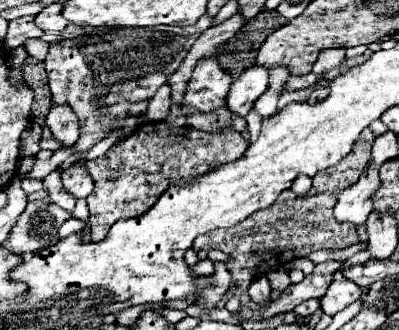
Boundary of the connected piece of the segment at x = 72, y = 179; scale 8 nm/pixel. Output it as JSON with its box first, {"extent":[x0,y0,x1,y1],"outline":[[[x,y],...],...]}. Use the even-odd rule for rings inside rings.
{"extent":[62,157,94,197],"outline":[[[78,157],[74,161],[74,165],[62,173],[64,189],[68,193],[72,193],[74,197],[88,197],[94,189],[94,181],[92,181],[92,177],[84,165],[86,165],[86,159]]]}

